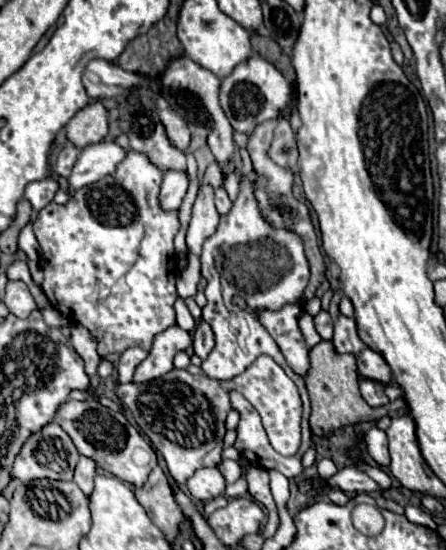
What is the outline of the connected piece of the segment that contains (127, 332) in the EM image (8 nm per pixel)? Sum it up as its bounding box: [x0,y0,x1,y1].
[33,151,179,357]

